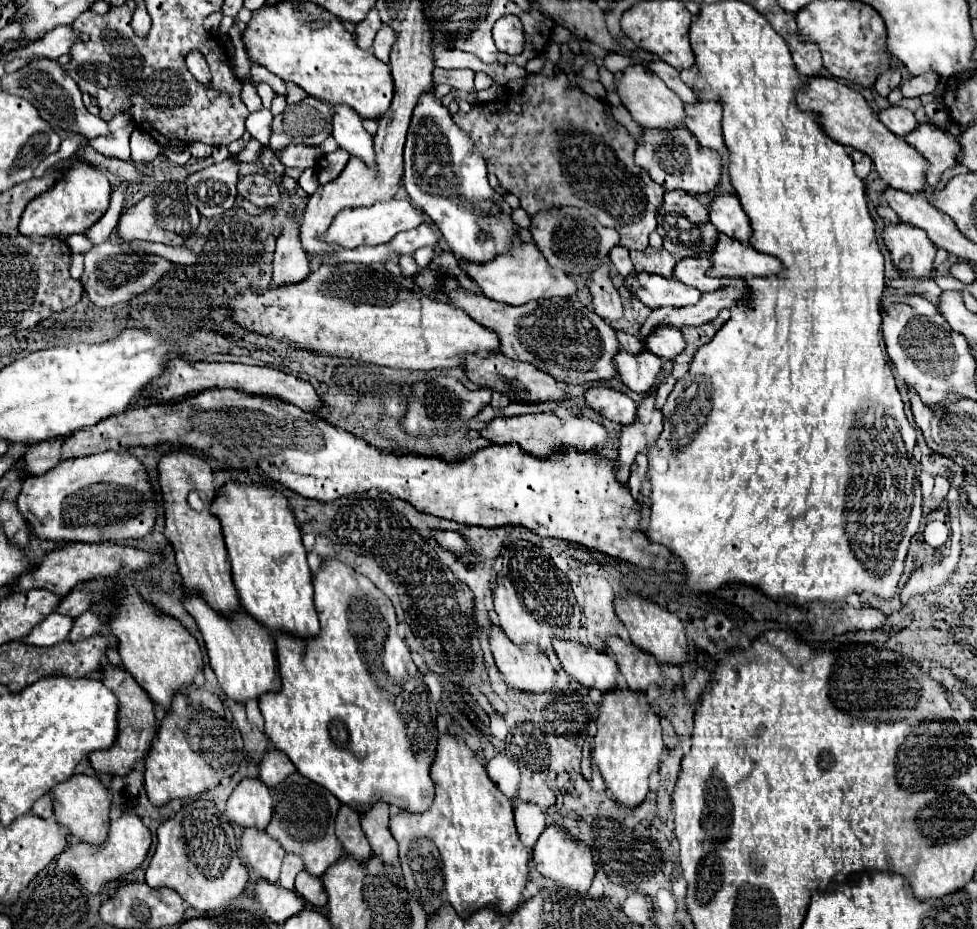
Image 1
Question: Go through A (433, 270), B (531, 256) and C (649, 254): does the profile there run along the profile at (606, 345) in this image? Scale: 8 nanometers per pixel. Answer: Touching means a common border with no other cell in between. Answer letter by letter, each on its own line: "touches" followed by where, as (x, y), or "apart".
A: touches (450, 291)
B: touches (525, 302)
C: apart

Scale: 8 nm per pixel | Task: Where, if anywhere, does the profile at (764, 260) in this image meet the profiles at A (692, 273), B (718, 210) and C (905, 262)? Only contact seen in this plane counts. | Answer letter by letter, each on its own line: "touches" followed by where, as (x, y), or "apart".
A: touches (710, 267)
B: touches (734, 238)
C: apart

